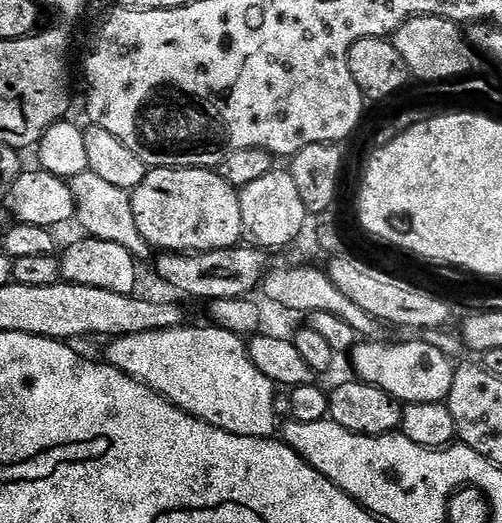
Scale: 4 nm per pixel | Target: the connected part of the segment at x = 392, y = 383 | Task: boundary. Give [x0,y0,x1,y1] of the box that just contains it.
[350,340,454,404]

